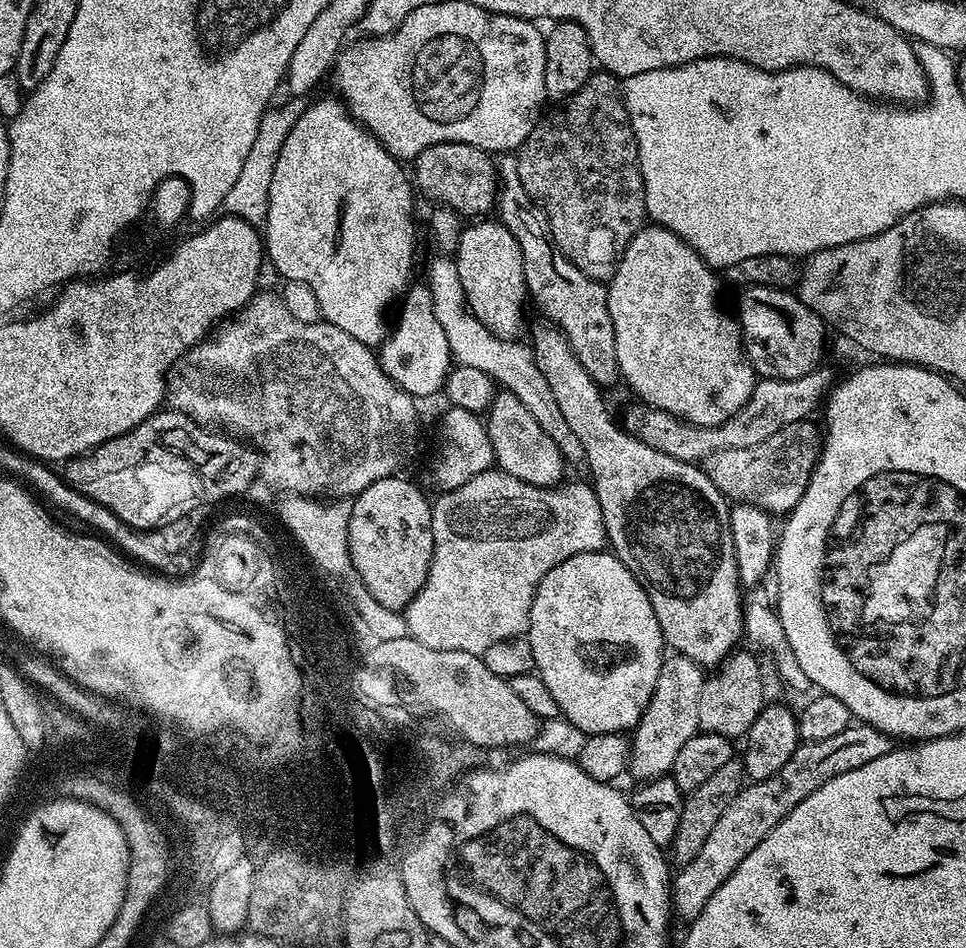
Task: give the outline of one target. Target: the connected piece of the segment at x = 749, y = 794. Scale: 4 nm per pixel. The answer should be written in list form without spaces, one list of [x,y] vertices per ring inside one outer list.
[[[853,722],[842,734],[833,734],[822,742],[801,743],[790,754],[790,762],[785,762],[778,774],[770,774],[770,778],[745,783],[744,788],[726,806],[722,818],[718,818],[714,831],[706,838],[702,850],[698,850],[698,858],[694,862],[683,865],[680,873],[672,876],[672,911],[677,921],[691,922],[702,914],[702,906],[710,902],[710,894],[738,870],[738,862],[802,802],[802,798],[810,798],[818,786],[826,786],[830,778],[838,778],[838,774],[846,774],[846,770],[858,770],[858,766],[866,766],[866,762],[874,762],[874,758],[882,758],[882,754],[892,751],[893,737],[869,724]]]

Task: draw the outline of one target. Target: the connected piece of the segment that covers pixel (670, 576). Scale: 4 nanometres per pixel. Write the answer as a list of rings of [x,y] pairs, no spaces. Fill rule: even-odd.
[[[551,322],[543,323],[538,325],[532,332],[532,340],[530,339],[532,354],[536,357],[542,374],[546,374],[546,380],[550,382],[550,390],[554,390],[554,398],[558,401],[558,406],[561,408],[562,415],[566,418],[570,430],[574,430],[575,436],[579,438],[584,447],[582,460],[583,463],[588,463],[588,468],[592,471],[590,483],[593,490],[596,491],[598,502],[602,506],[602,518],[604,519],[606,534],[608,535],[607,543],[610,545],[614,555],[632,571],[634,578],[642,586],[642,590],[646,590],[646,594],[650,598],[650,606],[654,606],[654,618],[658,618],[658,626],[664,635],[665,645],[673,653],[690,658],[695,664],[700,665],[705,670],[715,669],[717,666],[723,664],[733,652],[737,651],[739,644],[736,643],[742,640],[742,637],[745,635],[745,601],[742,599],[742,594],[740,596],[742,585],[740,575],[738,574],[738,566],[736,565],[736,555],[734,554],[734,538],[730,534],[729,501],[714,486],[714,482],[710,482],[710,478],[704,472],[703,467],[687,464],[678,458],[670,458],[670,454],[662,454],[662,450],[654,450],[654,446],[646,446],[646,442],[634,438],[617,421],[615,424],[612,421],[611,414],[608,413],[608,404],[604,401],[603,394],[600,393],[603,392],[601,385],[596,384],[594,378],[586,372],[586,366],[582,366],[582,362],[578,362],[578,358],[570,346],[570,342],[564,337],[563,330]]]

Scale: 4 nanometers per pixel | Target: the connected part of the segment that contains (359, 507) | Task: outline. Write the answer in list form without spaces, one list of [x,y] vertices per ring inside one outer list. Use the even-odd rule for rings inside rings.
[[[397,474],[394,476],[387,476],[382,478],[378,482],[374,482],[370,486],[366,486],[366,490],[362,490],[353,499],[353,510],[350,515],[349,524],[349,558],[353,562],[353,566],[356,568],[357,575],[360,576],[361,581],[364,583],[366,589],[370,590],[370,594],[377,599],[377,602],[388,607],[394,612],[407,609],[408,603],[411,602],[418,594],[418,590],[422,590],[422,586],[426,582],[428,577],[428,571],[430,570],[430,562],[432,561],[432,505],[429,497],[424,497],[424,492],[416,484],[411,484],[408,480],[403,480],[403,475]]]

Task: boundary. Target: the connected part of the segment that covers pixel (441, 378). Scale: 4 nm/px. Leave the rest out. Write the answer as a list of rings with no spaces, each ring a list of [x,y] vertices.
[[[413,283],[402,297],[399,305],[400,317],[397,320],[395,317],[394,327],[380,345],[378,359],[384,367],[384,373],[398,387],[411,396],[423,398],[443,389],[444,383],[448,381],[448,374],[454,367],[454,361],[450,354],[450,342],[446,342],[446,334],[434,315],[434,298],[430,298],[427,283],[415,284]]]

